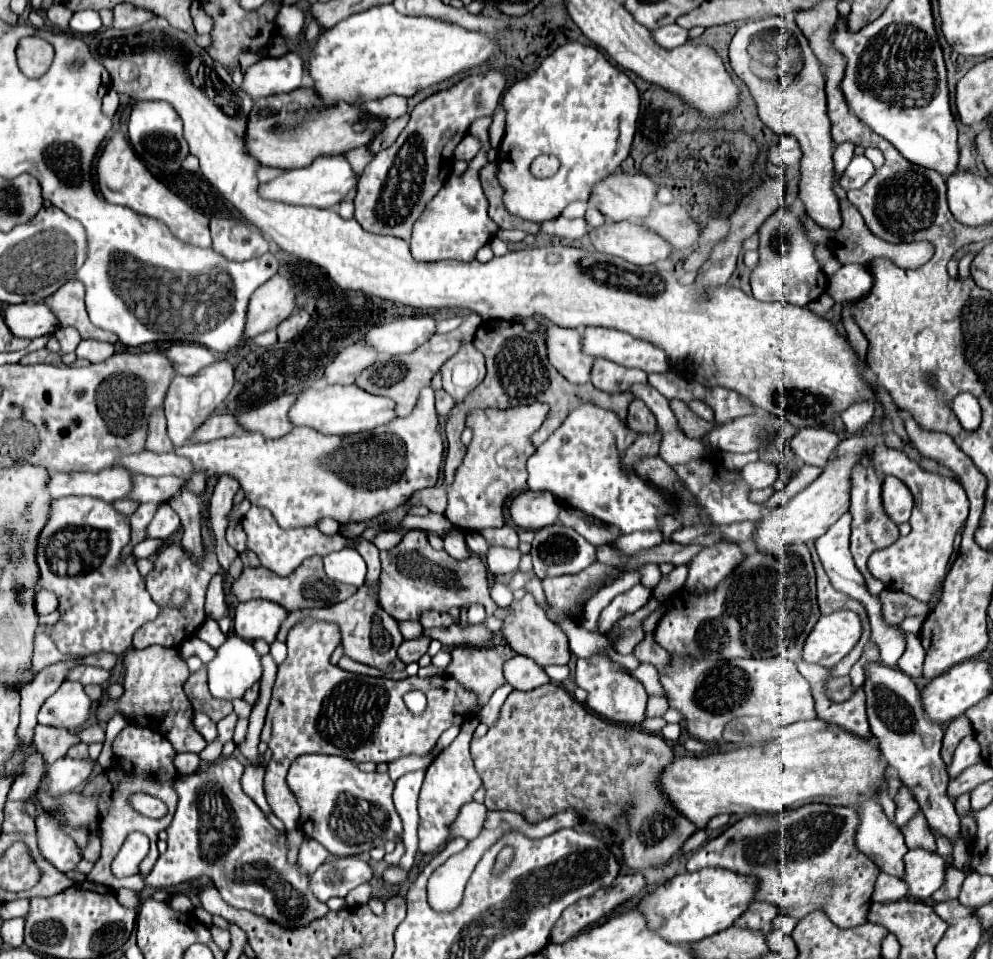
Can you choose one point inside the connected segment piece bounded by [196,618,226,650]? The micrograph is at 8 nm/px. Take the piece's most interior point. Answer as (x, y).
(210, 632)

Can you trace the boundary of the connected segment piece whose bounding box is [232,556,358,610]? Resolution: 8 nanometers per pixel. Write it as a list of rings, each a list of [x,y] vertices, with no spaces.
[[[314,556],[314,558],[308,558],[306,562],[302,562],[302,566],[298,566],[290,576],[278,576],[262,566],[244,568],[240,580],[234,582],[232,590],[234,590],[234,596],[238,598],[238,602],[264,598],[264,600],[272,600],[272,602],[284,606],[286,610],[296,610],[296,608],[314,608],[314,606],[338,604],[338,602],[350,598],[358,588],[330,580],[322,570],[322,558]]]

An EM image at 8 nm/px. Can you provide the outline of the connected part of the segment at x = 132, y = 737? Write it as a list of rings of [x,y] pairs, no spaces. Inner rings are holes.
[[[128,724],[114,738],[112,750],[114,750],[114,756],[118,758],[118,762],[110,770],[106,770],[98,778],[94,778],[90,784],[86,784],[86,788],[84,788],[86,796],[96,794],[96,792],[102,794],[100,806],[98,806],[98,810],[100,810],[100,828],[102,828],[102,856],[94,864],[93,869],[87,875],[87,879],[102,886],[110,886],[112,890],[128,888],[128,890],[134,890],[134,892],[140,894],[144,890],[144,876],[152,872],[152,868],[154,868],[154,864],[158,860],[158,850],[156,850],[158,832],[166,830],[170,826],[172,818],[174,818],[174,810],[176,810],[178,798],[176,798],[176,794],[172,790],[172,784],[176,780],[176,768],[172,764],[172,758],[174,758],[176,752],[174,752],[172,744],[164,736],[160,736],[158,732],[154,732],[150,728],[136,726],[136,724]],[[138,792],[144,792],[144,794],[150,794],[150,796],[156,796],[158,800],[162,800],[168,806],[168,814],[164,818],[154,820],[154,818],[146,818],[144,814],[136,812],[130,806],[130,796],[134,796]],[[134,830],[144,832],[150,838],[150,854],[140,864],[140,872],[136,876],[114,878],[114,874],[110,870],[110,864],[112,864],[114,856],[118,854],[118,850],[122,848],[124,838]]]

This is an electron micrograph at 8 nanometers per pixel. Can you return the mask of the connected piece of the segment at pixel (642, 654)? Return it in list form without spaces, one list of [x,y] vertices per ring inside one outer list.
[[[648,632],[644,636],[644,640],[634,648],[634,656],[640,662],[650,662],[654,666],[658,666],[658,670],[662,670],[662,662],[666,662],[666,658],[670,658],[670,654],[658,646],[658,642],[654,640],[654,632]]]

